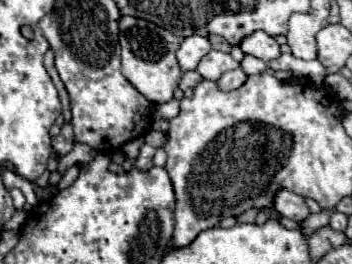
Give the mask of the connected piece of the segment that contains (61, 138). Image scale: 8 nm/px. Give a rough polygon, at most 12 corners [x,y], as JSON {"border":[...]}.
{"border":[[61,126],[61,134],[51,142],[59,156],[75,144],[73,126]]}

